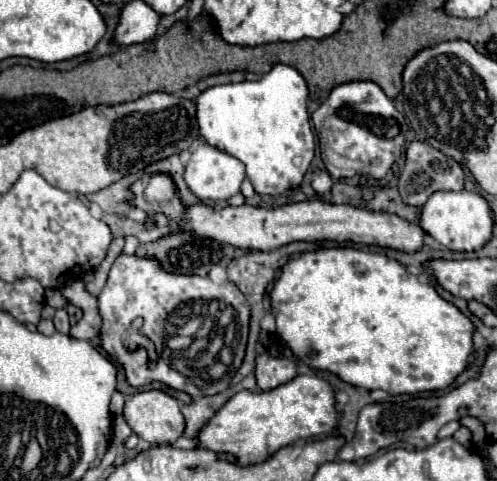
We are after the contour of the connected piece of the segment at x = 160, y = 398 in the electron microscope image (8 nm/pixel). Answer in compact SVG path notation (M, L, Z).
M160 390L130 396L124 404L124 418L148 444L174 444L186 426L180 402Z

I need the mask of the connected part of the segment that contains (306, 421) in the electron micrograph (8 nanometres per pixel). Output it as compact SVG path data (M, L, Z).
M300 374L268 392L242 390L234 394L200 430L200 444L214 452L230 452L240 464L256 464L288 444L310 436L330 434L336 428L338 412L332 384L320 376Z

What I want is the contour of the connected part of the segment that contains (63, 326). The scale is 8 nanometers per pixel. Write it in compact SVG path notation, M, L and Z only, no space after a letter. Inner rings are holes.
M64 308L56 310L56 316L54 316L54 326L56 326L56 330L58 330L58 332L68 334L68 330L70 330L70 318L68 318L68 312L66 312Z

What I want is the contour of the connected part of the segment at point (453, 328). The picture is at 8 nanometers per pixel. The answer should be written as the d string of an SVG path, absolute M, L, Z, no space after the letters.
M322 248L318 252L304 252L296 260L288 260L288 264L284 266L284 276L280 276L280 284L272 288L272 296L268 298L272 302L272 310L276 312L276 332L288 344L288 348L310 368L334 372L344 382L358 388L366 390L380 388L388 394L418 394L426 390L444 390L456 380L458 374L466 370L468 356L472 354L472 334L474 334L472 320L466 314L462 314L452 302L446 302L442 296L438 296L432 284L420 282L418 276L408 272L406 266L380 252L364 252L356 248Z

